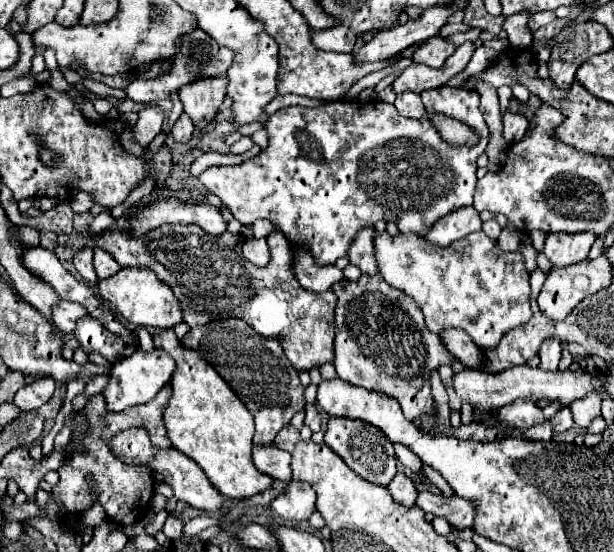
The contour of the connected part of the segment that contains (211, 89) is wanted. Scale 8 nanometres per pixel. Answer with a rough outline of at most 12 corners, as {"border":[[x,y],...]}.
{"border":[[227,76],[179,90],[185,114],[199,130],[215,120],[227,96]]}

